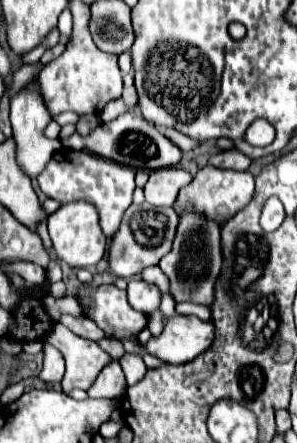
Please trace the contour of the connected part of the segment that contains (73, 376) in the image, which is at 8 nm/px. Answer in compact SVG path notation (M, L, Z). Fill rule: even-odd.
M54 324L54 328L46 334L46 342L56 346L66 360L66 374L62 378L64 390L88 390L94 384L96 374L112 362L110 354L106 354L96 342L76 336L62 324Z

